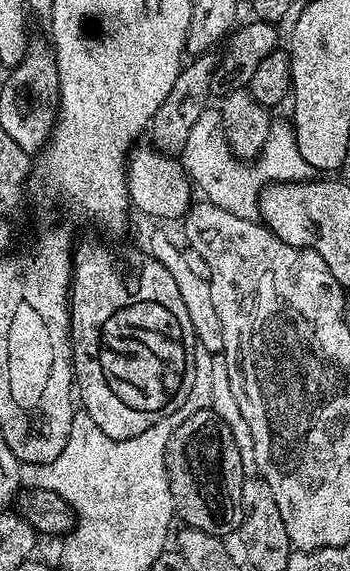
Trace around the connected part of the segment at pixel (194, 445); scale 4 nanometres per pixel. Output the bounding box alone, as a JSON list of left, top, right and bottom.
[165,409,247,537]

